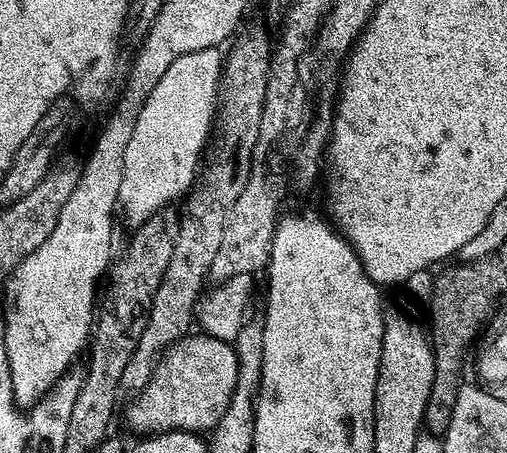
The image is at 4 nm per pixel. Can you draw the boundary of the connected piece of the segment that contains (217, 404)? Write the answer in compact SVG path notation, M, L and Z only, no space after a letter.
M207 335L199 336L182 337L160 354L156 365L152 368L152 373L149 374L143 388L139 390L140 397L134 398L124 413L125 423L134 432L140 433L136 435L155 435L173 431L199 434L200 429L211 431L222 419L222 415L234 395L234 387L238 379L236 351L227 341Z

